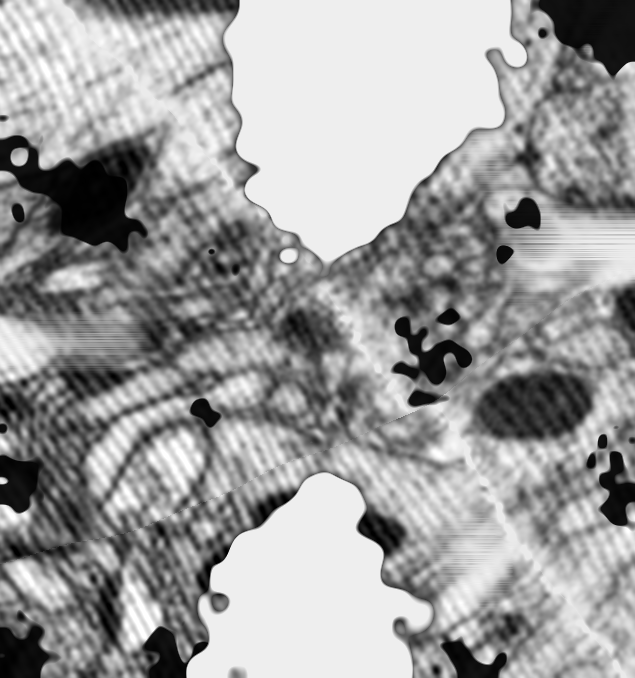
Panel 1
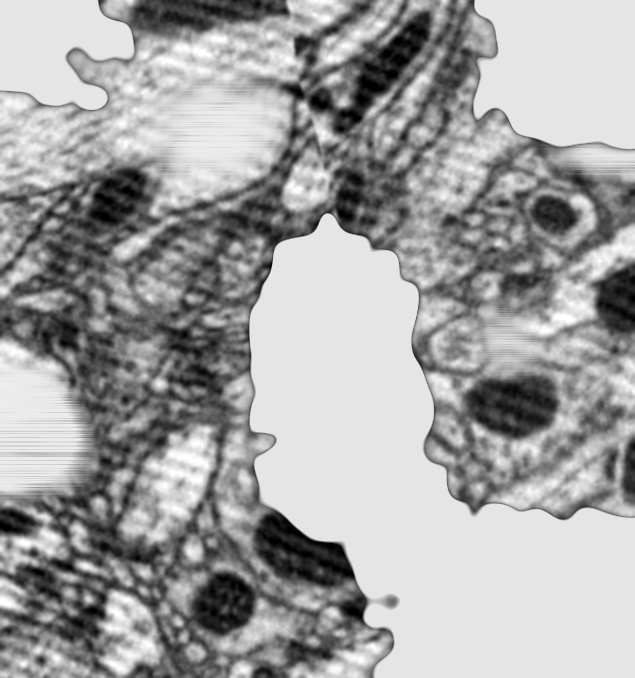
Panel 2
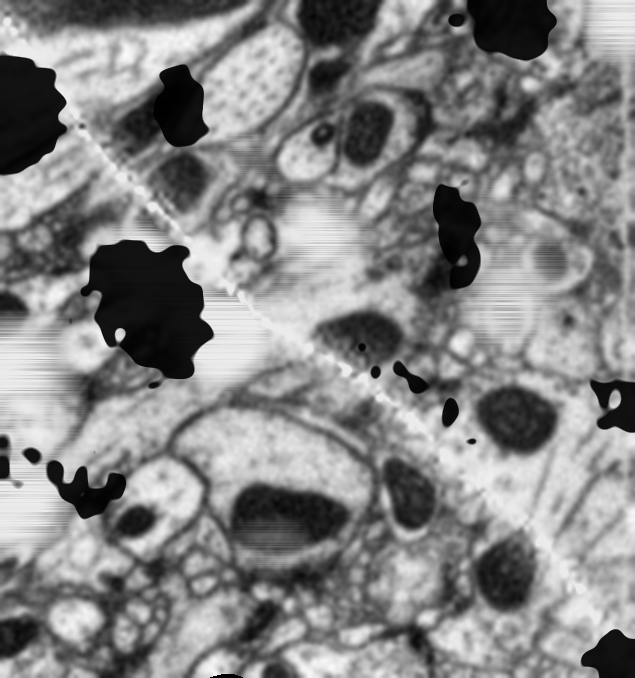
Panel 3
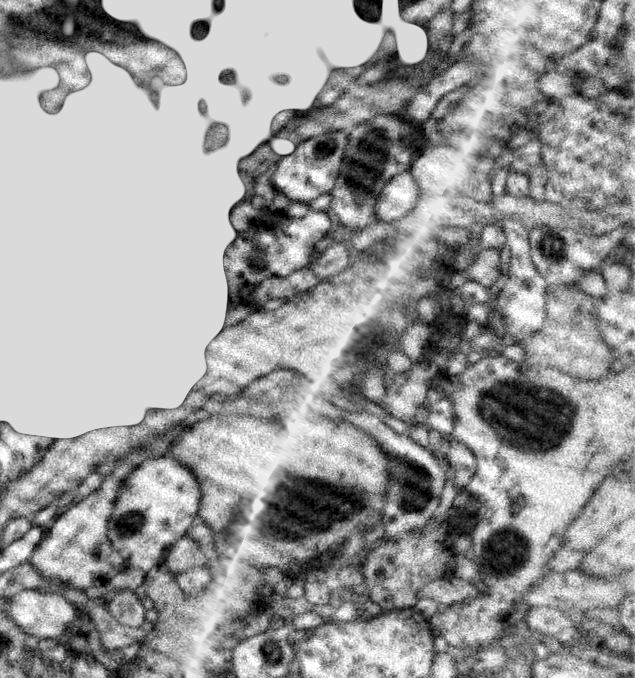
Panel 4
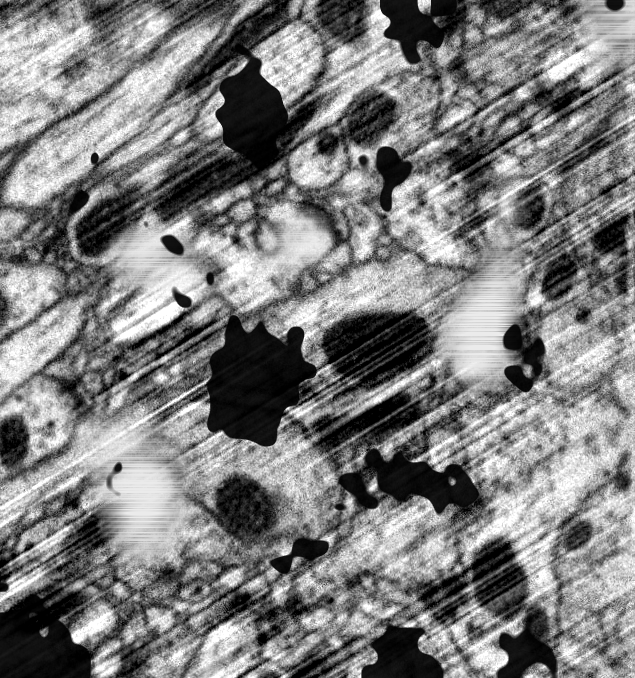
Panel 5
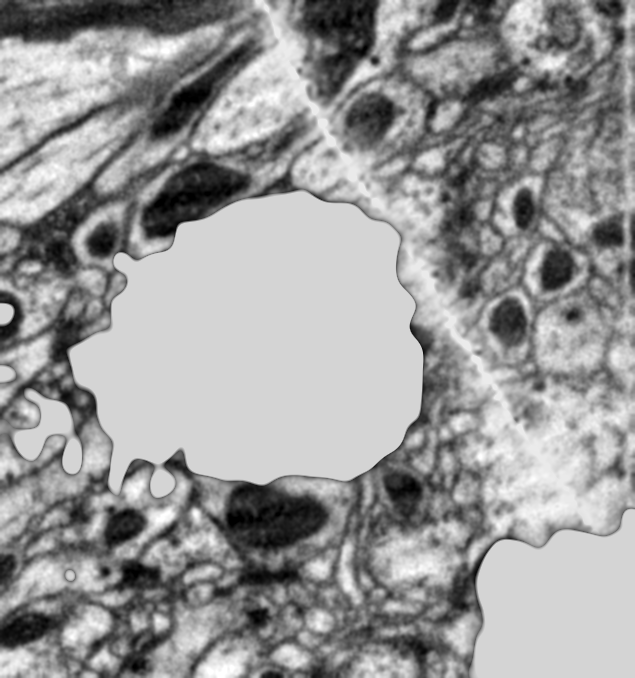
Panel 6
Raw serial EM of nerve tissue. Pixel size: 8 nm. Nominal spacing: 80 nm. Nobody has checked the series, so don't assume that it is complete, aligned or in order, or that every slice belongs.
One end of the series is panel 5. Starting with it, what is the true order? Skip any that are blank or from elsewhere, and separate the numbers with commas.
5, 6, 3, 4, 1, 2

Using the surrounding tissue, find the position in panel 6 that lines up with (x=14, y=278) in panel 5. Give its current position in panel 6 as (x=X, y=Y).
(x=18, y=285)

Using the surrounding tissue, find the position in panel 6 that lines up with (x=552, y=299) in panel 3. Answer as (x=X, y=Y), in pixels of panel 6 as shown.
(x=554, y=298)

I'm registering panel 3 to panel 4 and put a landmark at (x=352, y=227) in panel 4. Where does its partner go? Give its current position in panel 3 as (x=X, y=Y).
(x=351, y=210)

